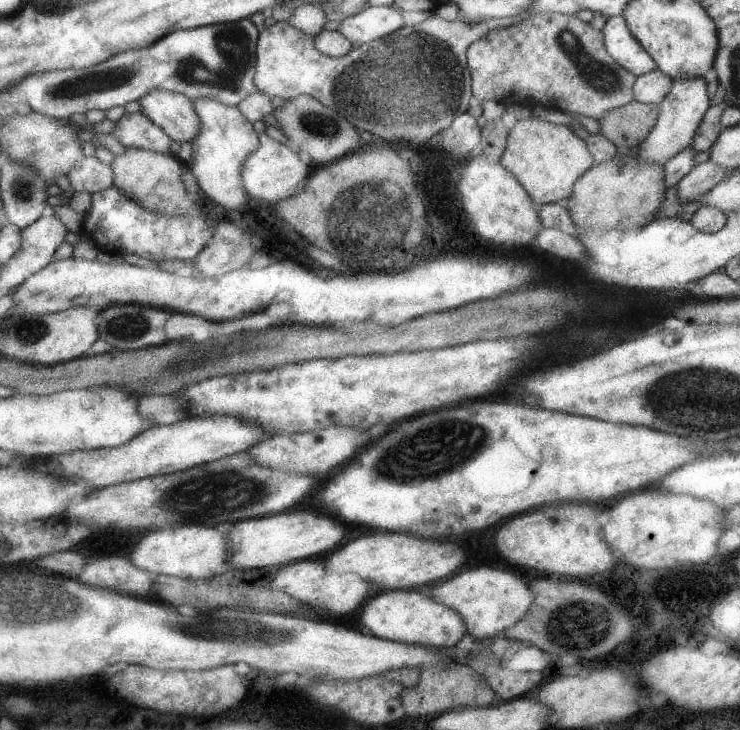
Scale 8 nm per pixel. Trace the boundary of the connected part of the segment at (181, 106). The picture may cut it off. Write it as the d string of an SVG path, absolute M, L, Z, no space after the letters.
M151 90L138 98L141 114L175 142L191 142L199 132L199 118L192 100L182 94Z

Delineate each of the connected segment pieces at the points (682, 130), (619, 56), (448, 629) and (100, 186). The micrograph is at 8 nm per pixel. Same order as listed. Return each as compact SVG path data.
M685 78L685 80L675 79L671 81L669 92L658 104L659 116L657 116L655 126L651 128L645 140L642 140L635 147L635 156L639 160L665 164L677 152L681 152L687 146L692 146L697 136L697 127L709 106L705 88L706 83L703 78Z
M622 15L606 17L605 25L600 32L607 54L633 76L656 69L656 64L650 54L645 52L645 49L629 32Z
M413 589L383 591L374 598L369 598L363 606L361 622L377 638L431 648L455 646L466 632L465 624L457 612Z
M83 157L69 170L67 180L73 192L96 193L112 186L111 167L95 157Z

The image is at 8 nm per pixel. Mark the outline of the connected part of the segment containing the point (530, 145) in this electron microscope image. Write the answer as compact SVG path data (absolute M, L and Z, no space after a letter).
M537 117L517 120L508 130L500 165L515 177L533 203L563 203L569 198L573 183L596 163L585 142L567 126L554 124Z

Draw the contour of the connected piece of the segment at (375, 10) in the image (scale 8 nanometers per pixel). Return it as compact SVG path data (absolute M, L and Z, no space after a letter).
M391 5L367 6L358 13L343 18L338 27L351 44L367 43L404 26L399 10Z

